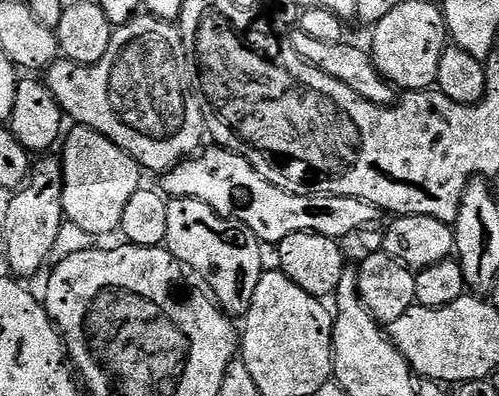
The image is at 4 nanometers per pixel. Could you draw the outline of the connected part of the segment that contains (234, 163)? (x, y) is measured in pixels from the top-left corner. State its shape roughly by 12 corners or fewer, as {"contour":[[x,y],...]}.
{"contour":[[204,149],[162,175],[264,244],[344,240],[381,218],[353,196],[291,194],[241,155]]}

